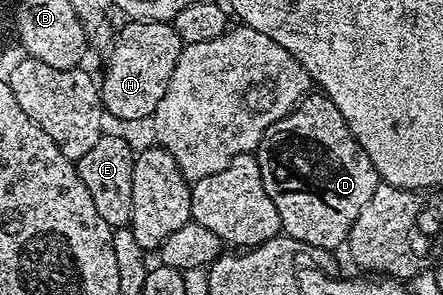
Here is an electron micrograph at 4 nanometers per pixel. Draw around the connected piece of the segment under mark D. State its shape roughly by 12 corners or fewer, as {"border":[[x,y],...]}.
{"border":[[304,95],[257,148],[282,234],[342,248],[381,181]]}

